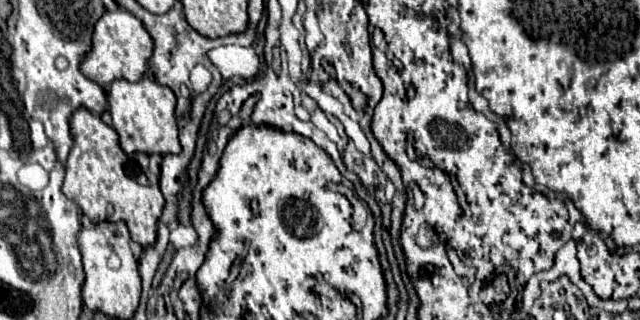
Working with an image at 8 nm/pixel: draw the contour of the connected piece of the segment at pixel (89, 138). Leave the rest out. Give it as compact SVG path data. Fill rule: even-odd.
M78 108L70 116L70 134L72 150L66 160L66 176L62 182L66 198L74 200L88 220L124 220L134 242L140 246L152 244L156 240L156 222L162 214L164 198L158 186L158 176L148 170L148 156L146 162L136 156L126 156L118 144L114 128L86 108Z

